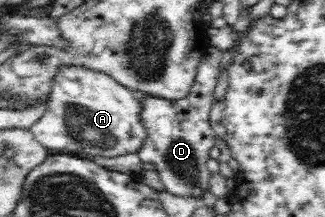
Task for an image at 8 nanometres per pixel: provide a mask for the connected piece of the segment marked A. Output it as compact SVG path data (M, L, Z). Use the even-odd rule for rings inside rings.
M57 66L50 86L50 99L44 115L30 126L35 138L50 153L80 154L89 158L115 158L135 153L145 142L147 131L141 125L138 93L112 76L86 66Z

